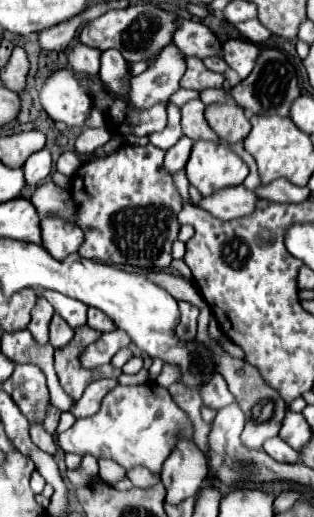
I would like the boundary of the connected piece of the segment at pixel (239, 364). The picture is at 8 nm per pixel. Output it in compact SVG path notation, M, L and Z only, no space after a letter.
M209 306L200 309L197 324L196 340L199 344L205 344L209 350L211 350L211 356L213 356L213 364L217 368L217 372L225 378L227 386L229 386L229 392L235 396L235 402L239 404L239 408L245 412L245 428L241 432L241 442L247 446L247 448L261 448L263 442L267 438L273 438L279 434L281 430L281 422L283 422L283 416L285 416L285 402L279 398L279 394L269 388L263 378L259 376L257 368L249 366L247 362L239 360L239 358L231 358L221 345L217 343L217 340L211 339L208 335L207 328L213 315Z

